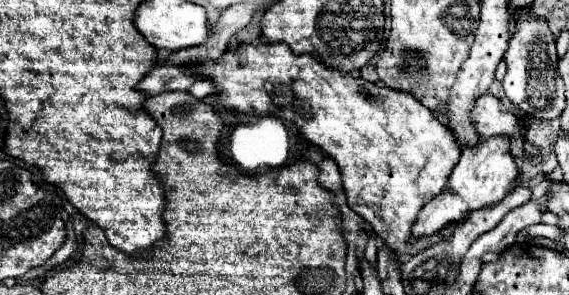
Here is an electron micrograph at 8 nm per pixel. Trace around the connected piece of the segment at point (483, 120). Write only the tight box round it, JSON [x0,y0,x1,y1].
[470,92,523,157]

